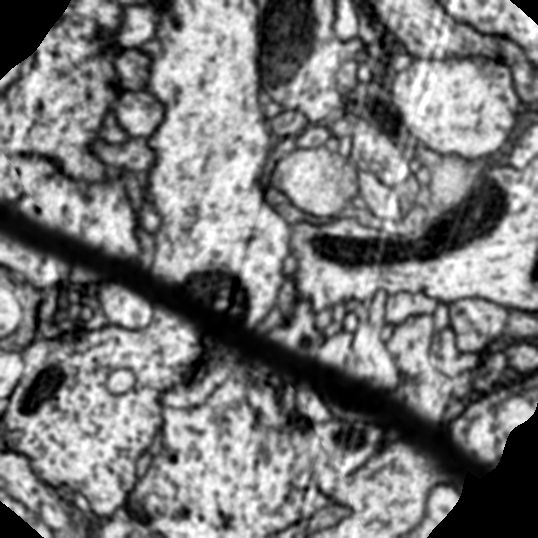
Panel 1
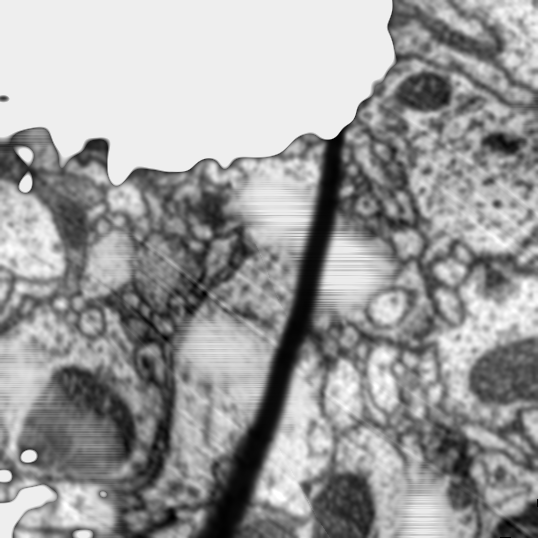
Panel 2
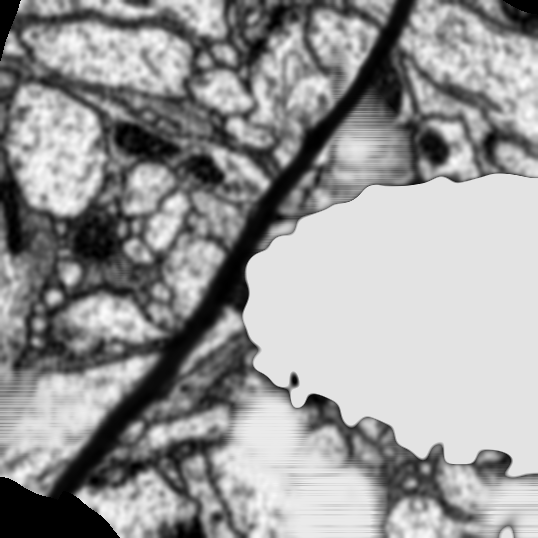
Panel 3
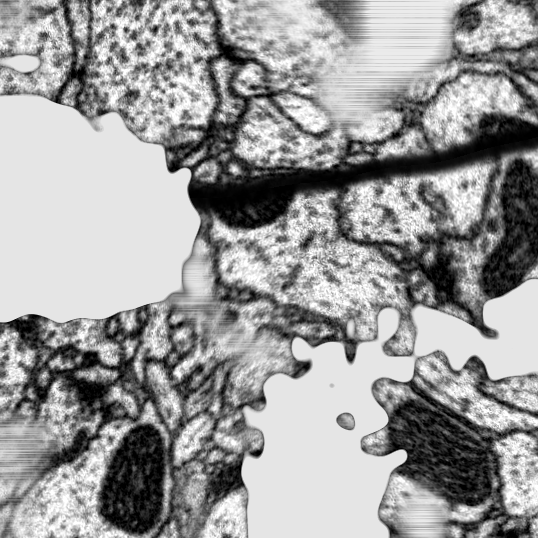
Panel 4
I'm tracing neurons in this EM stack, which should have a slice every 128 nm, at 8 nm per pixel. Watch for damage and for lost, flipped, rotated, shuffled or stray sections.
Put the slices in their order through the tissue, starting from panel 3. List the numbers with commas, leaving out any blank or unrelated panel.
3, 1, 4, 2

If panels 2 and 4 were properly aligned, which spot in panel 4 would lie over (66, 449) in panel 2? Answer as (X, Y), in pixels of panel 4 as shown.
(465, 464)

